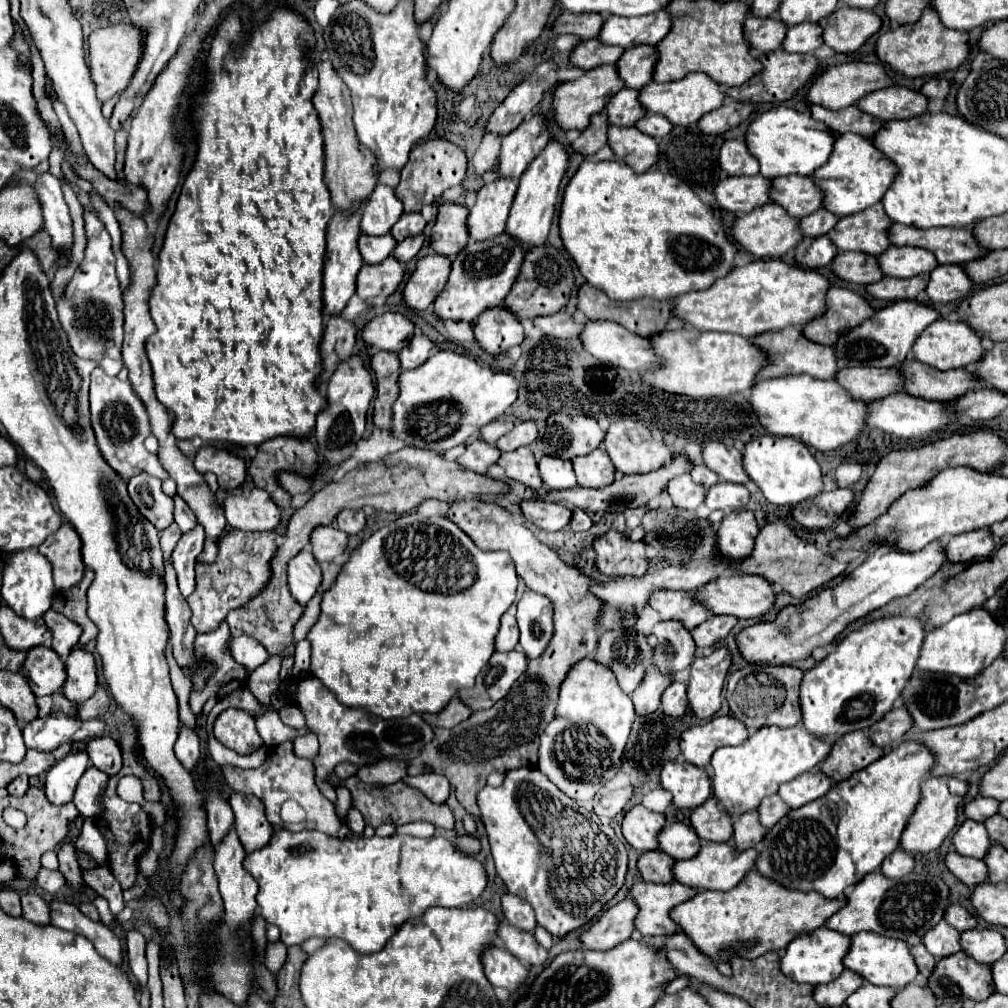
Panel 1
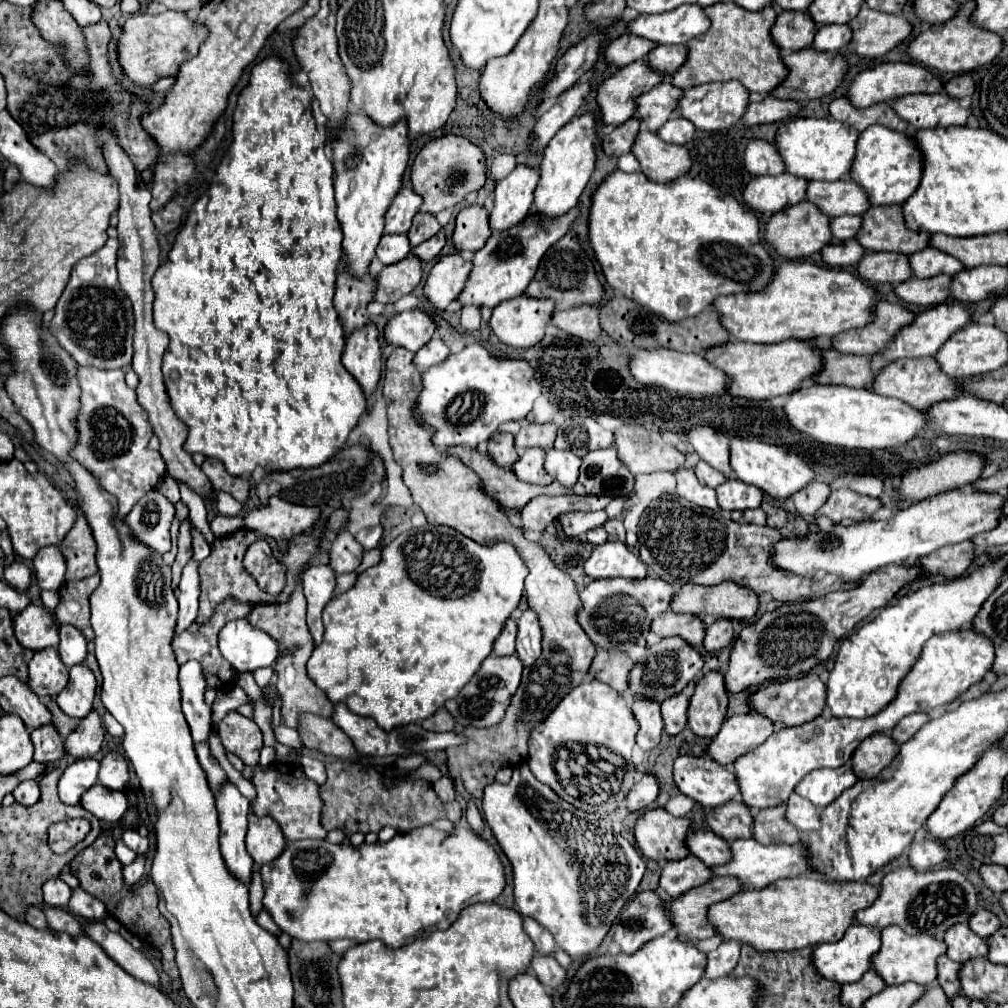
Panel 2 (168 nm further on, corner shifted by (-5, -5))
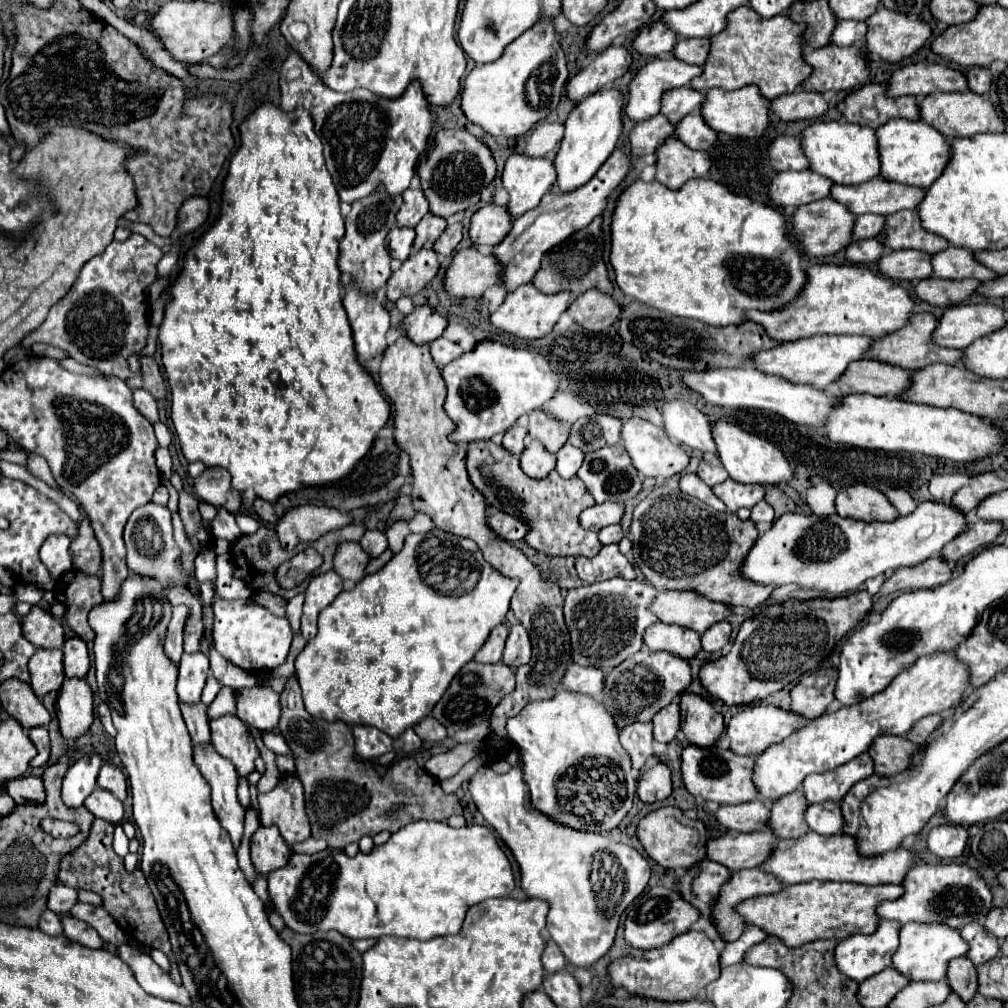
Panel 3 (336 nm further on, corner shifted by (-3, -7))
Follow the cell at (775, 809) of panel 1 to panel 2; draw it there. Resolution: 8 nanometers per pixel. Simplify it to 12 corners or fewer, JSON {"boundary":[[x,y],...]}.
{"boundary":[[799,795],[787,799],[787,819],[799,831],[817,831],[821,811]]}

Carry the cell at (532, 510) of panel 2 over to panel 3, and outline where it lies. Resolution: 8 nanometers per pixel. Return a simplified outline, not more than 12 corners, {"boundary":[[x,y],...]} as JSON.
{"boundary":[[509,513],[487,517],[491,529],[505,541],[521,541],[529,523]]}

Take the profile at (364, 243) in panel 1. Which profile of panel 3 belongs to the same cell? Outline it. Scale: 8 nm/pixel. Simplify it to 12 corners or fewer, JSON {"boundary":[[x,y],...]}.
{"boundary":[[391,229],[385,237],[391,259],[411,253],[413,229]]}

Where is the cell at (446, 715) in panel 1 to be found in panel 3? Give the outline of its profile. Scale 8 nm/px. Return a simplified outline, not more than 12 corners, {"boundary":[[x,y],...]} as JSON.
{"boundary":[[425,717],[413,731],[423,741],[443,741],[447,729],[435,719]]}

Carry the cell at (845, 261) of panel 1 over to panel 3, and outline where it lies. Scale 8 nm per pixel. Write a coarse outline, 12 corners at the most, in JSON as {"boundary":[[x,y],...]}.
{"boundary":[[885,251],[877,271],[893,281],[931,275],[929,253]]}

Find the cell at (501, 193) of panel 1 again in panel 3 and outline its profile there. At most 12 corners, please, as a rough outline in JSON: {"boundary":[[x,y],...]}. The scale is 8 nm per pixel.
{"boundary":[[511,155],[503,185],[511,217],[535,209],[555,181],[553,161]]}

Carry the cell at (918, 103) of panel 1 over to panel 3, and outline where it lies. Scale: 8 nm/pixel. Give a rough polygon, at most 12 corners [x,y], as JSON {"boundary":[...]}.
{"boundary":[[931,93],[921,119],[945,137],[1001,133],[987,97]]}

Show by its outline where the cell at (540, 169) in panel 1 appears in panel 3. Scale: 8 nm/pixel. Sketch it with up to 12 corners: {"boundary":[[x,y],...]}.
{"boundary":[[593,93],[565,121],[551,191],[585,185],[621,135],[623,97]]}

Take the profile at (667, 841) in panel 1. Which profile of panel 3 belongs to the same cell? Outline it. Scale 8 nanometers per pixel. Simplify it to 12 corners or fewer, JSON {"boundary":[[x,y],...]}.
{"boundary":[[725,833],[707,839],[707,859],[729,871],[759,867],[779,839]]}

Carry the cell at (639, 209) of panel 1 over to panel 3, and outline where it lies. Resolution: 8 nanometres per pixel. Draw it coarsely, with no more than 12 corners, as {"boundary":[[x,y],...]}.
{"boundary":[[711,179],[615,201],[619,289],[707,325],[805,285],[775,209]]}

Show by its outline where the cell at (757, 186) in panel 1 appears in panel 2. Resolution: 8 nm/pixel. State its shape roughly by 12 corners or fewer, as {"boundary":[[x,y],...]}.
{"boundary":[[755,177],[745,203],[777,213],[805,199],[807,179]]}

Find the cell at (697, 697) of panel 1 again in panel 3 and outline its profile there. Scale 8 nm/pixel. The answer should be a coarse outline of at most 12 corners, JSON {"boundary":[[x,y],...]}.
{"boundary":[[697,693],[681,695],[681,731],[711,747],[723,717]]}

